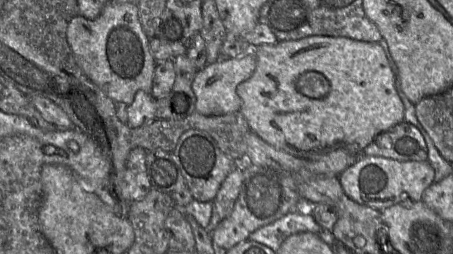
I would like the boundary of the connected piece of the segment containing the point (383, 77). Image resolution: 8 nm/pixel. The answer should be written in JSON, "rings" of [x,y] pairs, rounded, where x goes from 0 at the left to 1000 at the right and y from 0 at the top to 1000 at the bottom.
{"rings":[[[689,138],[658,157],[614,161],[561,185],[565,268],[556,299],[525,331],[523,370],[532,386],[530,437],[543,465],[552,512],[585,559],[656,622],[695,622],[742,587],[762,587],[779,606],[801,602],[801,587],[839,524],[892,476],[894,421],[872,343],[872,299],[848,189],[834,165],[792,161],[768,146]]]}

